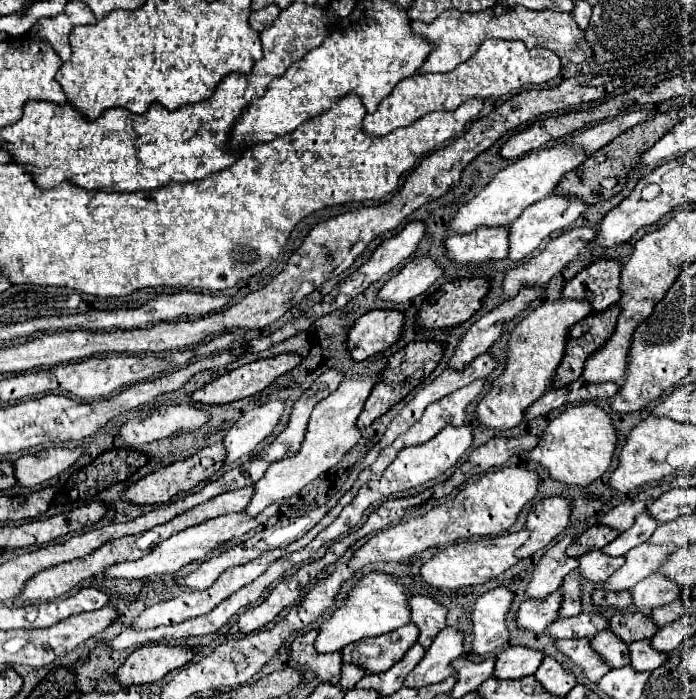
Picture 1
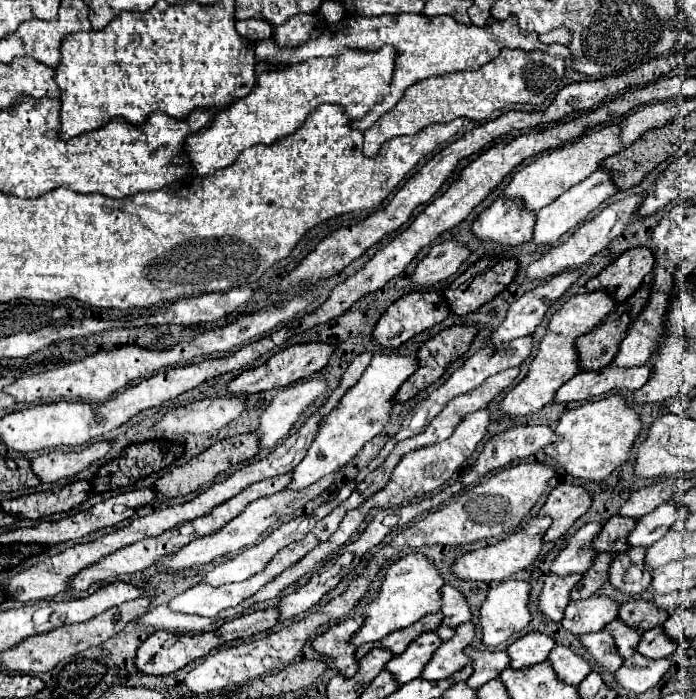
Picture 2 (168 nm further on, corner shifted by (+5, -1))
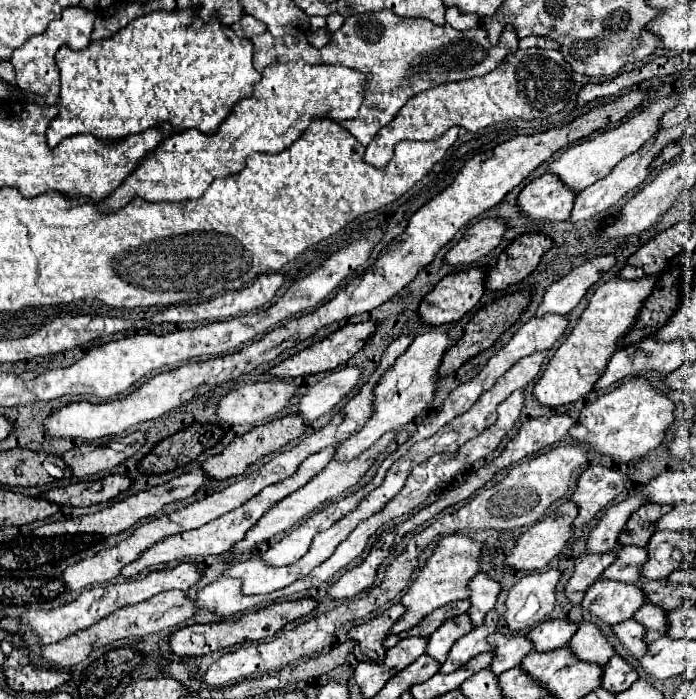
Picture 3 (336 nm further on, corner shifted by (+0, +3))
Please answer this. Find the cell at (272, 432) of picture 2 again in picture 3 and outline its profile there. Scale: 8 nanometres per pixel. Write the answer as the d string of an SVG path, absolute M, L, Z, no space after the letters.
M343 366L337 372L325 374L317 384L307 386L305 394L299 396L297 414L305 424L311 424L315 418L331 412L359 382L359 368Z

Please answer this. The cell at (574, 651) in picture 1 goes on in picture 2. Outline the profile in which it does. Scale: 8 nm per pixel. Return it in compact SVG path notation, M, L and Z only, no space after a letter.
M608 630L602 632L594 632L594 634L582 634L580 636L582 644L586 646L586 650L610 672L616 672L622 666L622 658L614 646L614 638Z

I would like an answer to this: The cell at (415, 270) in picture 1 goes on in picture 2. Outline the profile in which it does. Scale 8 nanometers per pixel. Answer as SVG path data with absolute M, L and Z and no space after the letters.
M448 240L448 242L436 244L436 246L432 246L430 254L418 264L412 280L418 286L430 286L440 280L446 280L462 266L462 262L468 256L470 256L468 246L464 246L460 242Z

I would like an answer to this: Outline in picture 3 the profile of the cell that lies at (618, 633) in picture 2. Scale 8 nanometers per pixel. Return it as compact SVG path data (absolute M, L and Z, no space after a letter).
M643 604L635 614L633 614L633 620L637 620L643 628L645 628L645 636L643 640L647 644L659 640L661 636L665 636L667 632L667 614L655 606L655 604Z

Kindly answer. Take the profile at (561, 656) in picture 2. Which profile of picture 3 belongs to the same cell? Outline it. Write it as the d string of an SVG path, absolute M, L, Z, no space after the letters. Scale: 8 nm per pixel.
M581 624L567 646L575 654L575 658L587 664L605 666L609 658L615 654L613 646L601 636L599 628L593 624Z

